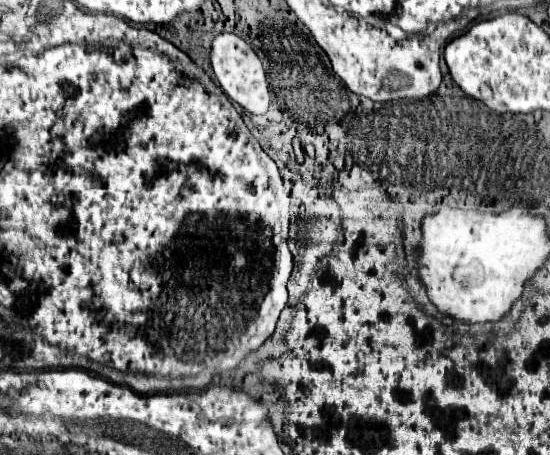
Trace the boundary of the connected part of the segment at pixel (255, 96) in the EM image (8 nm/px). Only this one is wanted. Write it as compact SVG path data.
M227 33L225 41L213 41L211 48L211 66L219 83L214 85L222 87L222 91L230 97L230 101L236 101L252 115L264 115L270 105L270 87L266 81L266 71L262 67L260 57L254 53L248 43L234 33Z

